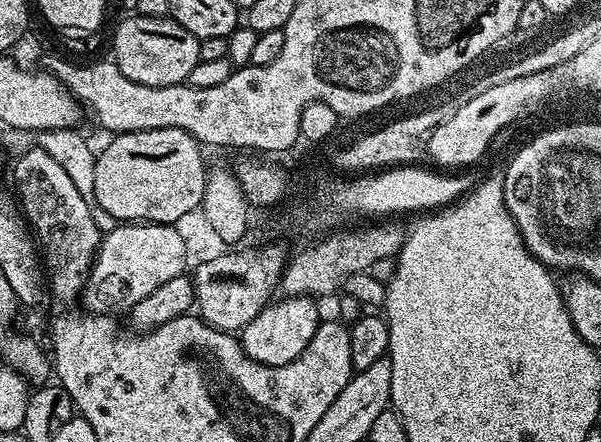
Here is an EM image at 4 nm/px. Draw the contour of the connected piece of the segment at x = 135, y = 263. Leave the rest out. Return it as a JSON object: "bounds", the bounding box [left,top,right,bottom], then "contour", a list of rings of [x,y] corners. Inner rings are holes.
{"bounds":[84,224,188,312],"contour":[[[120,224],[104,235],[94,257],[94,266],[84,287],[84,298],[90,301],[94,312],[129,311],[148,292],[160,288],[160,284],[183,273],[188,261],[184,241],[174,224]]]}

